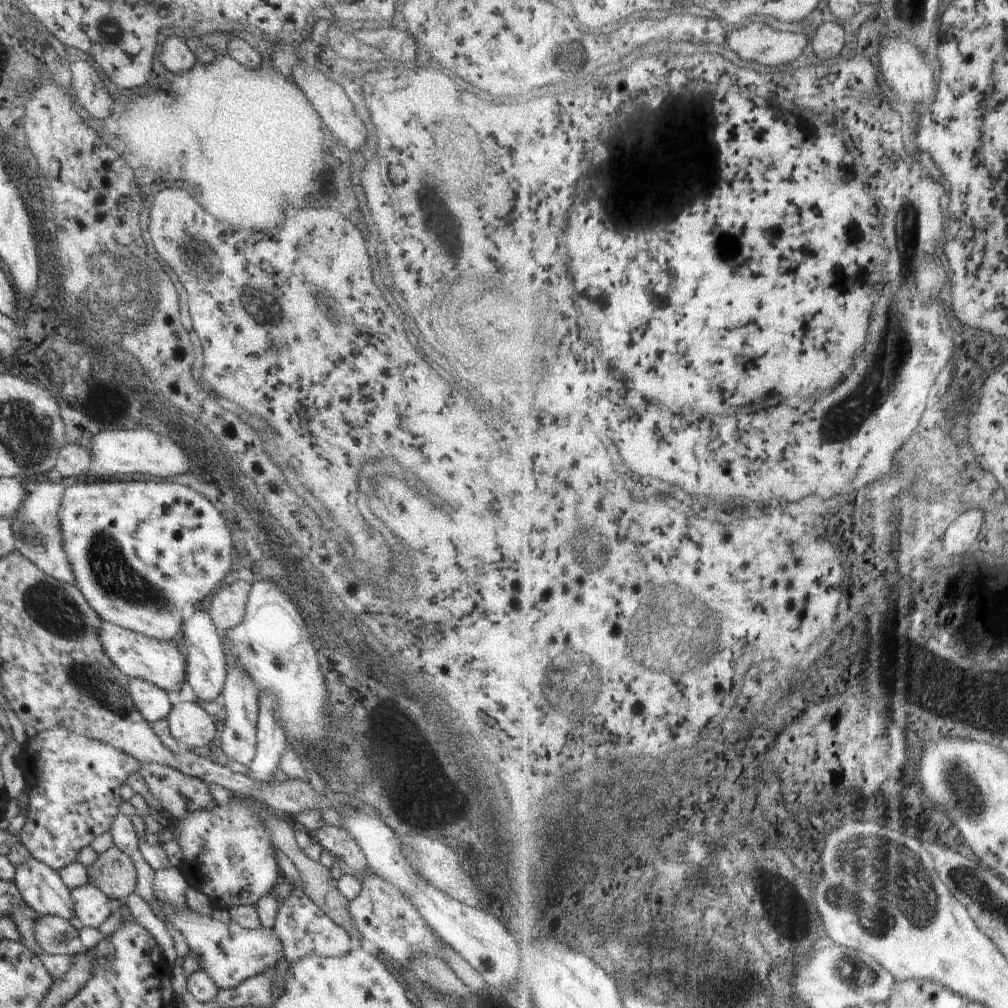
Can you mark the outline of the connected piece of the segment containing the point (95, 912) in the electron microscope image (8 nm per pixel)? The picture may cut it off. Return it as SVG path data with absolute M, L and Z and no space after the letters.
M89 882L71 891L74 914L84 926L99 928L111 914L112 902Z

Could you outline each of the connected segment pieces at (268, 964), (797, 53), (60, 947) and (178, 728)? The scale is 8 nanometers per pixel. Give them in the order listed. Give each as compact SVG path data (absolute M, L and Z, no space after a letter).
M156 901L170 918L169 924L183 934L189 950L200 956L200 969L211 976L219 989L234 988L248 977L276 969L278 960L283 957L282 941L273 928L245 929L234 921L224 924L215 921L212 916L200 915L188 908L186 911L175 911Z
M750 24L742 30L728 32L728 46L746 60L758 60L768 66L782 66L802 56L808 38L796 32L782 32L770 24Z
M46 915L38 916L34 925L36 942L49 955L68 955L73 957L86 951L78 931L70 921Z
M196 702L172 705L166 720L172 738L190 751L208 746L216 734L214 718Z

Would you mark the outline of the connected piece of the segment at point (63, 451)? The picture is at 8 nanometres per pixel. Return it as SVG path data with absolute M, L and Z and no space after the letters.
M68 444L60 449L53 474L58 478L72 478L86 473L93 464L92 453L85 447Z

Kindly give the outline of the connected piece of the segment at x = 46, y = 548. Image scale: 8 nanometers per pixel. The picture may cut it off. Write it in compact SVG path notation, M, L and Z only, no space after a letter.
M40 482L40 484L30 485L26 490L27 493L22 501L21 509L18 509L13 516L11 527L15 548L20 554L42 569L44 574L49 577L78 587L62 546L61 530L57 517L57 510L64 491L65 486L62 482Z

